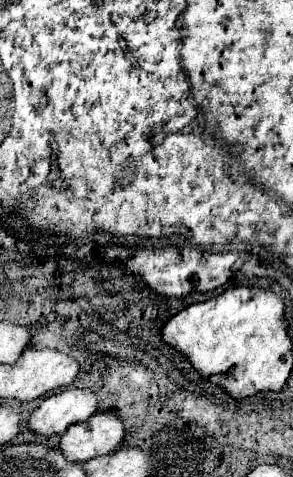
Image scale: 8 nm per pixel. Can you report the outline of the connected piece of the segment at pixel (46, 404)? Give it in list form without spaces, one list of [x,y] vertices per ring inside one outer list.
[[[66,389],[60,393],[54,393],[50,397],[46,397],[38,409],[32,411],[30,419],[28,419],[28,429],[36,435],[44,435],[44,437],[52,437],[52,435],[62,435],[70,425],[88,421],[98,409],[98,395],[90,389]]]

